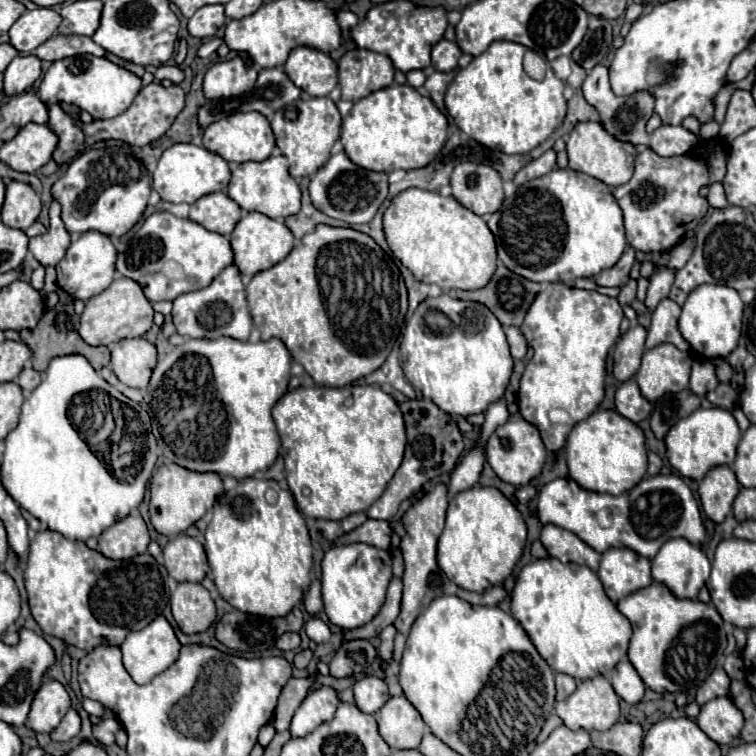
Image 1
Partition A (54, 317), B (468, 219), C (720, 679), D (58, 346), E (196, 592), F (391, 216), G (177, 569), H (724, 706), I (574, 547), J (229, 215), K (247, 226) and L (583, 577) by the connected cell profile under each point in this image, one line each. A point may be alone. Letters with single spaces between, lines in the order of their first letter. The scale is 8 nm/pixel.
A D
B F
C
E
G
H
I
J
K
L

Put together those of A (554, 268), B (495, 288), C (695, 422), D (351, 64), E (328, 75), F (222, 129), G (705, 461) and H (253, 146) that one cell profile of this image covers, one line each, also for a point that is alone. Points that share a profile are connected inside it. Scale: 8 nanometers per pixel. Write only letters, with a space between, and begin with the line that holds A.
A
B
C G
D
E
F H

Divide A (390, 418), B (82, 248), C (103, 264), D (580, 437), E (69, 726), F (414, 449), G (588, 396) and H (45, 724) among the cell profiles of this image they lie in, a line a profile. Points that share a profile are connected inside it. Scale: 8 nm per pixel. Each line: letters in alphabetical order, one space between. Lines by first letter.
A
B C
D
E
F
G
H

